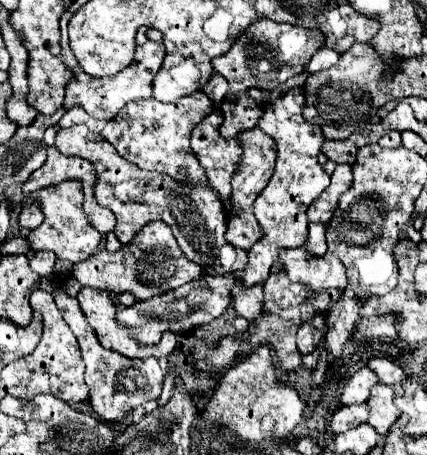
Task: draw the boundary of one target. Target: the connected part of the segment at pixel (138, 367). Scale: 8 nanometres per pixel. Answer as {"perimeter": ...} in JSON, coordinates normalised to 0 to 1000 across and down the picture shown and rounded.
{"perimeter":[[[131,635],[126,662],[131,675],[141,679],[150,705],[159,710],[159,719],[169,723],[169,732],[178,736],[183,754],[187,754],[187,771],[192,771],[192,789],[201,798],[201,842],[211,851],[211,886],[215,899],[248,925],[248,930],[276,930],[286,925],[286,916],[304,912],[319,895],[337,890],[347,877],[356,877],[361,868],[370,873],[379,859],[379,837],[384,837],[384,811],[375,807],[370,789],[295,789],[281,776],[262,776],[253,767],[244,767],[234,758],[234,749],[225,749],[225,736],[215,732],[215,719],[206,714],[183,662],[169,662],[169,653],[150,653],[150,644],[141,644],[141,635]]]}

